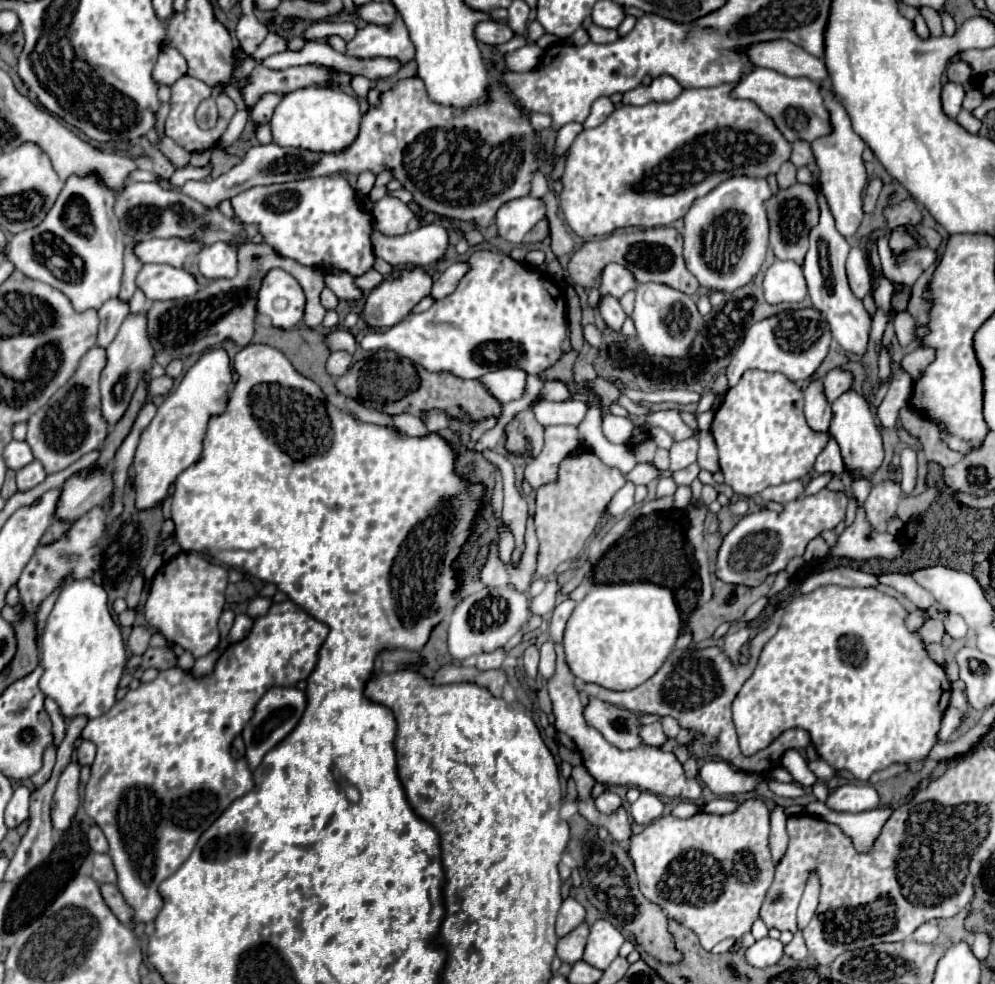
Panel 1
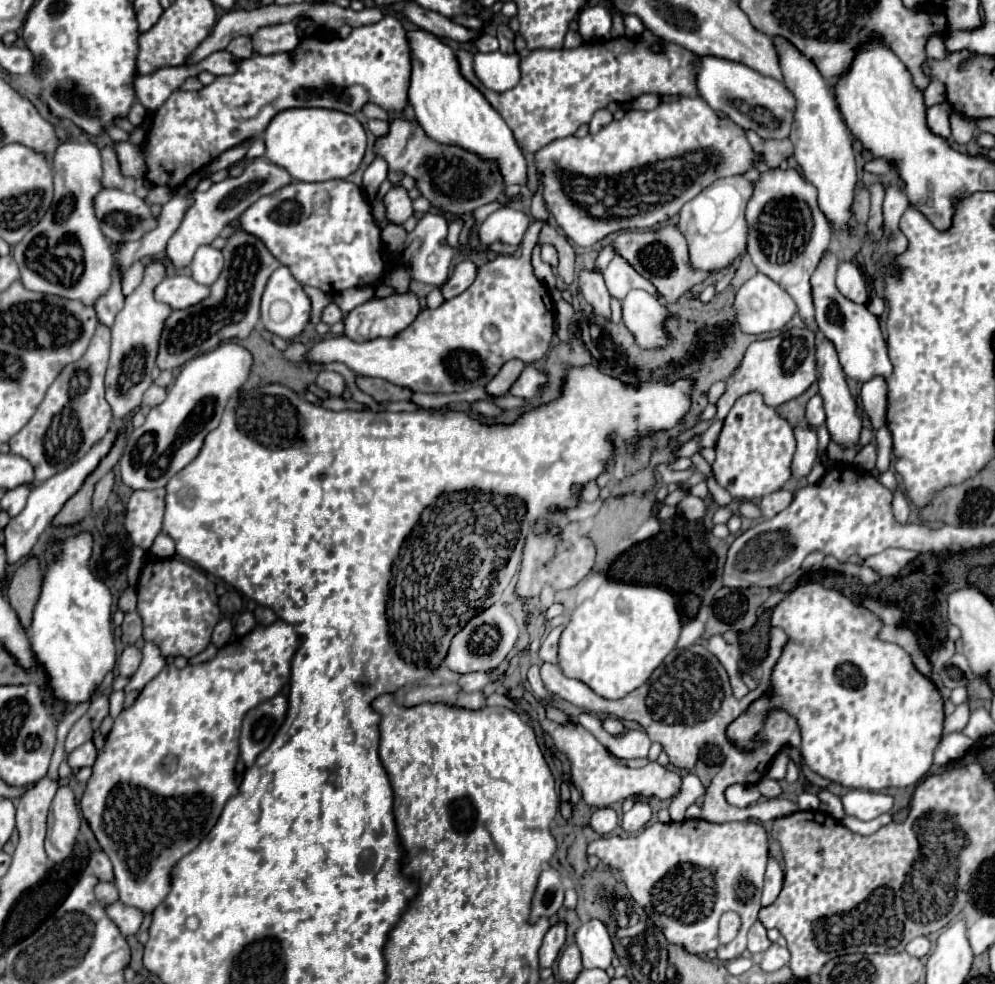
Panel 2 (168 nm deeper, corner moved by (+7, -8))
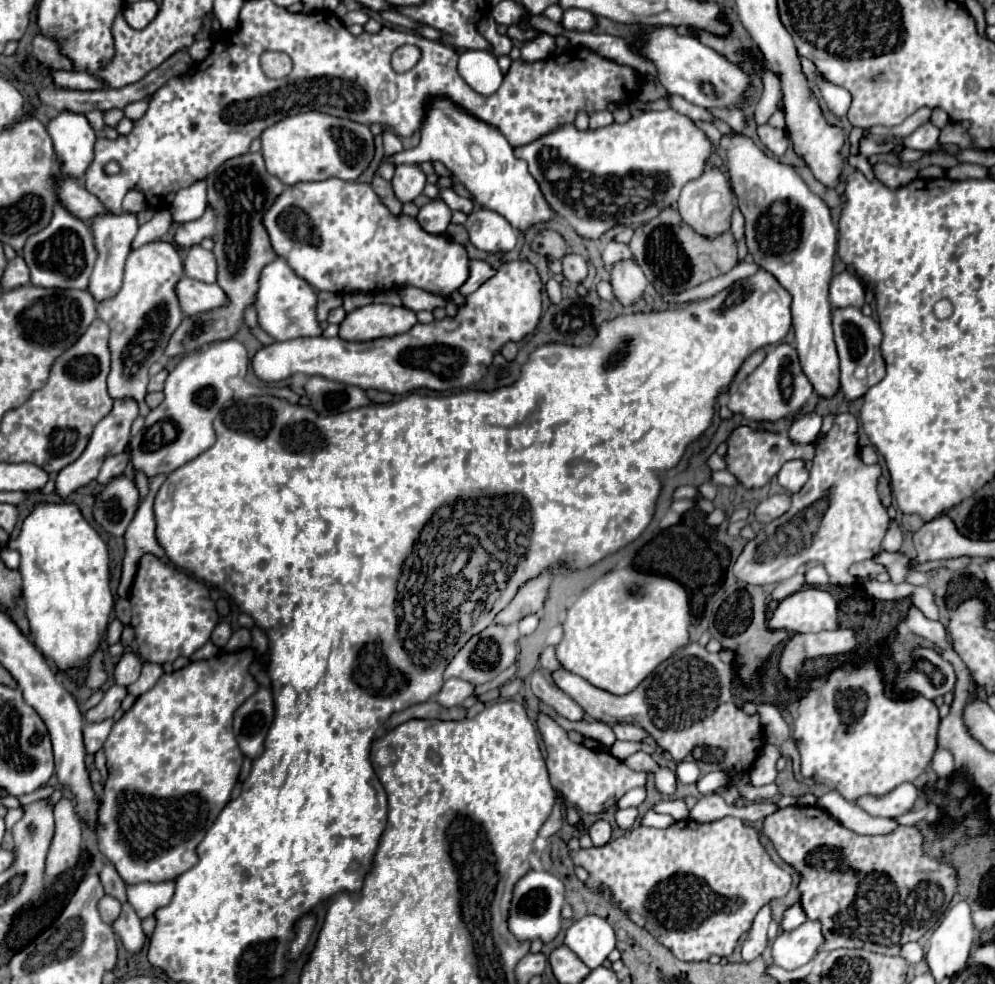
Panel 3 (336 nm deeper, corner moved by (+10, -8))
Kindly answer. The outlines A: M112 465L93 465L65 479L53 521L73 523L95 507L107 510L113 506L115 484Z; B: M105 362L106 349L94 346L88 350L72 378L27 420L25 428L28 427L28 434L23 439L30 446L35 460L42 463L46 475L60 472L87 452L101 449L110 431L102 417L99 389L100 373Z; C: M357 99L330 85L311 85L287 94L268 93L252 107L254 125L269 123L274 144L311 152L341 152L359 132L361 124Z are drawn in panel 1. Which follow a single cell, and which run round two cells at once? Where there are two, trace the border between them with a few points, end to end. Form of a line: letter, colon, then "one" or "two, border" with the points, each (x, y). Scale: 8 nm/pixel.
A: one
B: one
C: two, border (285, 94), (275, 106), (269, 122)

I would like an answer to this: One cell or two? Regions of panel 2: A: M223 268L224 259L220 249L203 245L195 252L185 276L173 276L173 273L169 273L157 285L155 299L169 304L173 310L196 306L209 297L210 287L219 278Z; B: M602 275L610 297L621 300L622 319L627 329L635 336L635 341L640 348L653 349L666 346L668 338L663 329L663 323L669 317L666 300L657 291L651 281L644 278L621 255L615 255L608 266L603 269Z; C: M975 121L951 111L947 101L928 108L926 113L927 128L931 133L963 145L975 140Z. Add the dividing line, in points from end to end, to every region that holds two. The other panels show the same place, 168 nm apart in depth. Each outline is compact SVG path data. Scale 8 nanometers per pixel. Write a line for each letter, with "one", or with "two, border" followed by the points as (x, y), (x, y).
A: two, border (188, 272), (195, 281), (209, 287)
B: two, border (620, 299), (631, 289), (641, 288), (649, 291), (665, 303)
C: two, border (951, 111), (949, 113), (951, 139)

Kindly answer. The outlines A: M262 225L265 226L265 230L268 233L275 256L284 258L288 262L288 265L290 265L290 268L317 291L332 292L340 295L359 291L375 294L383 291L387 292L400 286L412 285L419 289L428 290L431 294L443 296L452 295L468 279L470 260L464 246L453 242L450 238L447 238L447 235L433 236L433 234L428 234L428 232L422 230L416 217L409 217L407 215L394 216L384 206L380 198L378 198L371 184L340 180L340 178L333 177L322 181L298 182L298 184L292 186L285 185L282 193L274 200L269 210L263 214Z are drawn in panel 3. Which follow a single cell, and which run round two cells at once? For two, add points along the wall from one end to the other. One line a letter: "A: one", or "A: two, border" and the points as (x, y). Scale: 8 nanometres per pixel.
A: one

